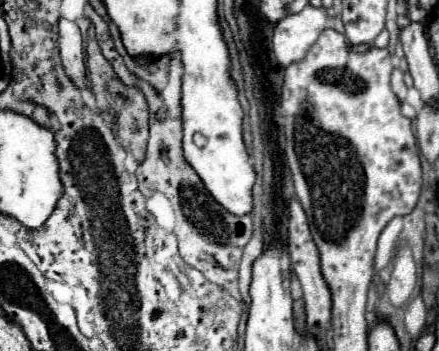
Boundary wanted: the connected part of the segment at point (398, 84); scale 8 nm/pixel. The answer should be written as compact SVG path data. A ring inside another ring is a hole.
M394 70L391 75L391 85L398 99L404 101L408 94L408 88L404 82L404 74Z

